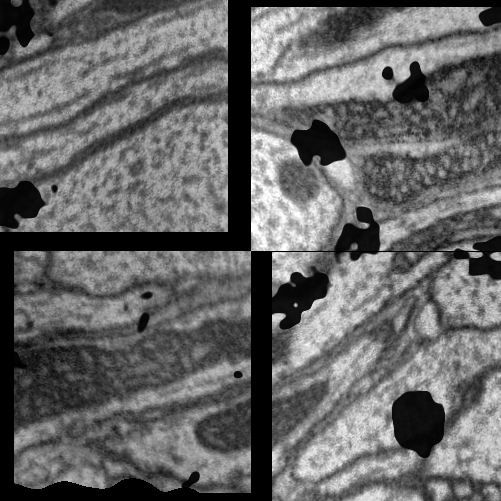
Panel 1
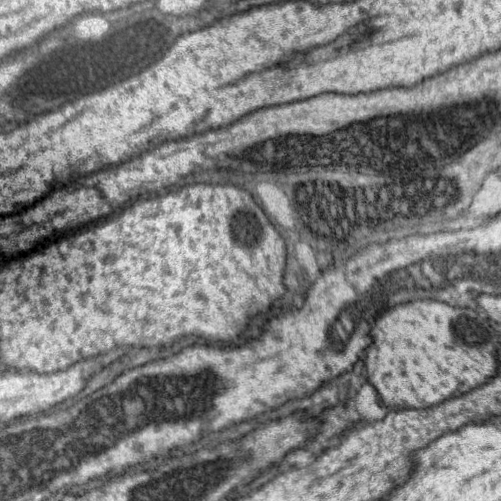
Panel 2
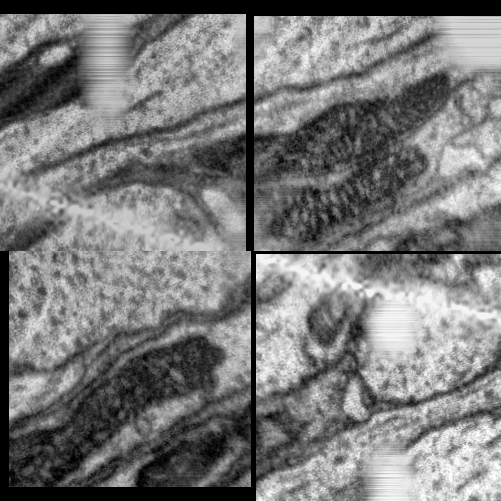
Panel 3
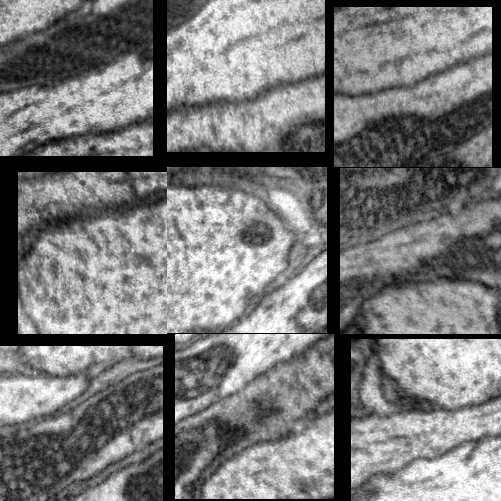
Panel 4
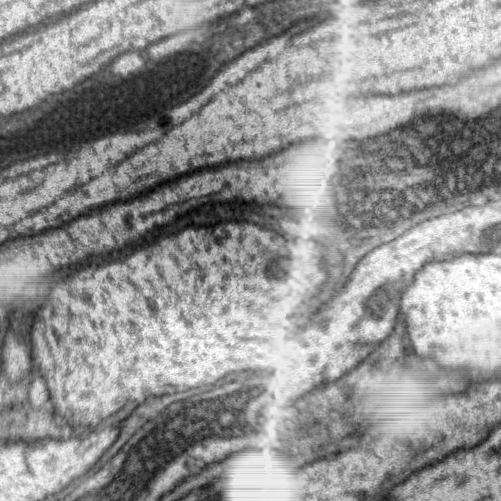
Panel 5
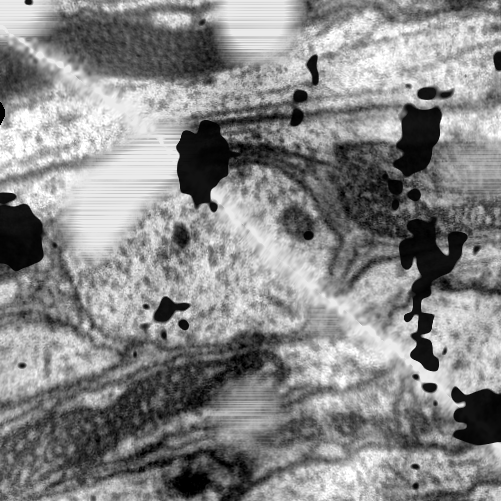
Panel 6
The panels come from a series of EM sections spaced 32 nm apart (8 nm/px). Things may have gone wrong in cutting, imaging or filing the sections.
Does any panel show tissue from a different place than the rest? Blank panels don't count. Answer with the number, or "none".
none

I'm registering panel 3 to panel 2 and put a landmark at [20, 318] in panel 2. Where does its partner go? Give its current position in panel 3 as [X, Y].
[16, 310]

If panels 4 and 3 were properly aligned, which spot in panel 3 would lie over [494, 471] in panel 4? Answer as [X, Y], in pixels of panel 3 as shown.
[461, 450]

